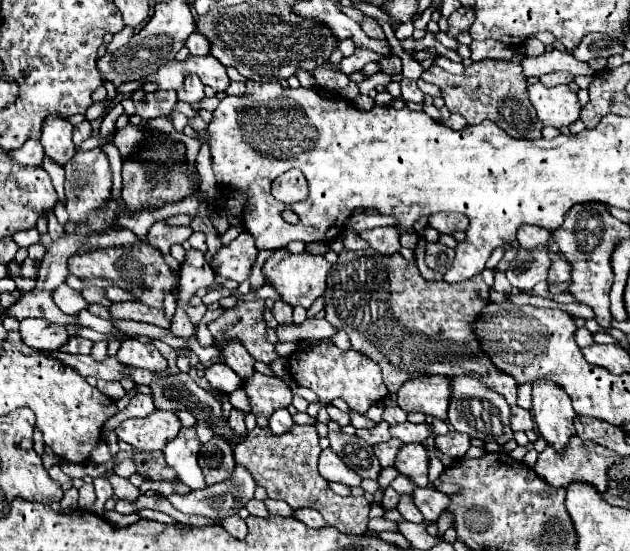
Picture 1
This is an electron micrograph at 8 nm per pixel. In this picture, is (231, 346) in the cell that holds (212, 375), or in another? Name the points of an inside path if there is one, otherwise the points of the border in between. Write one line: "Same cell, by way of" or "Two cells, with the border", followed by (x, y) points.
Two cells, with the border (221, 359), (240, 376), (243, 382)

